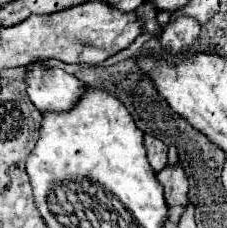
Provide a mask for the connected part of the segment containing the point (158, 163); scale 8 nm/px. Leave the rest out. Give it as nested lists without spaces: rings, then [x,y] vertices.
[[[145,135],[145,149],[147,149],[147,157],[149,163],[155,171],[161,171],[167,165],[167,147],[161,139],[153,137],[153,135]]]

